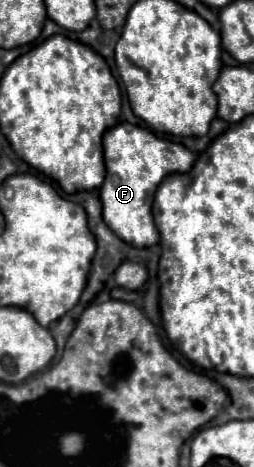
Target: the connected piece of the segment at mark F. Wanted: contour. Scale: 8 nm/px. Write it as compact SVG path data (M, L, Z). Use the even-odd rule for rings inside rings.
M119 122L103 134L103 152L107 176L99 188L103 202L103 220L111 224L111 230L127 244L133 246L153 246L159 242L159 232L153 222L151 206L153 196L161 180L175 172L189 172L195 154L183 144L155 136L149 128L133 126L129 122Z

